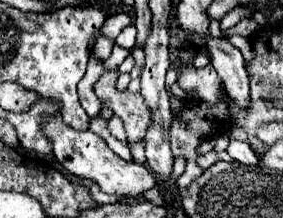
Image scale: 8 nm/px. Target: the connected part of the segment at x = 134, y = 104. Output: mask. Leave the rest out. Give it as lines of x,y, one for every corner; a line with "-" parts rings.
105,69
103,75
97,79
93,91
99,97
101,105
111,109
115,117
125,123
127,131
127,145
133,147
135,143
145,141
145,133
151,127
151,109
147,107
141,93
133,93
129,89
117,89
117,69

